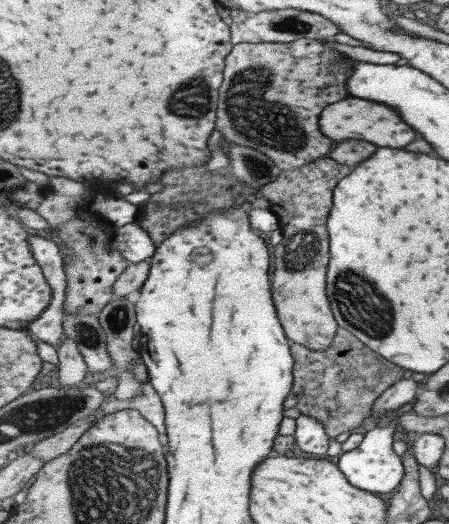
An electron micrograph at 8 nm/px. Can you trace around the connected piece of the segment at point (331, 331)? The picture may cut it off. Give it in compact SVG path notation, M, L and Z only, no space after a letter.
M329 156L306 166L294 170L282 170L276 181L259 189L255 195L269 201L272 213L280 218L279 229L282 231L283 239L274 247L274 301L278 306L279 318L285 327L286 335L292 344L300 344L308 351L321 352L333 345L337 337L338 323L334 319L330 301L328 301L328 289L326 289L326 273L330 263L330 233L328 233L328 215L334 207L334 190L337 185L352 173L352 169L345 164L340 164Z

